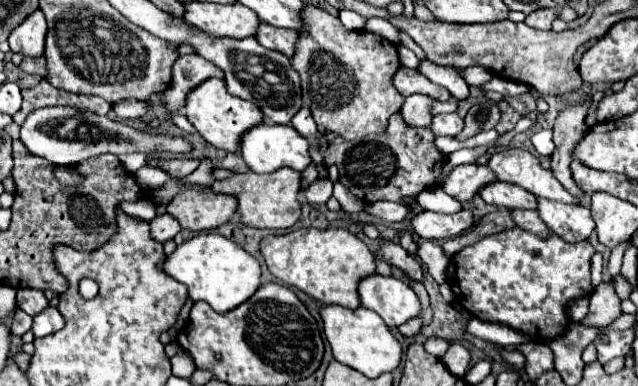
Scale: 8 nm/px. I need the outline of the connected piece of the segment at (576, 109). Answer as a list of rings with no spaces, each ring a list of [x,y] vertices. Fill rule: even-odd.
[[[589,99],[575,103],[575,105],[567,105],[561,115],[555,121],[553,127],[553,143],[555,143],[555,151],[551,155],[551,171],[553,175],[563,183],[563,187],[571,193],[577,195],[583,203],[587,201],[587,193],[583,193],[577,183],[573,181],[569,163],[573,159],[573,147],[577,147],[577,143],[581,143],[581,139],[587,133],[587,125],[585,125],[585,115],[587,115],[587,107],[589,107]]]

